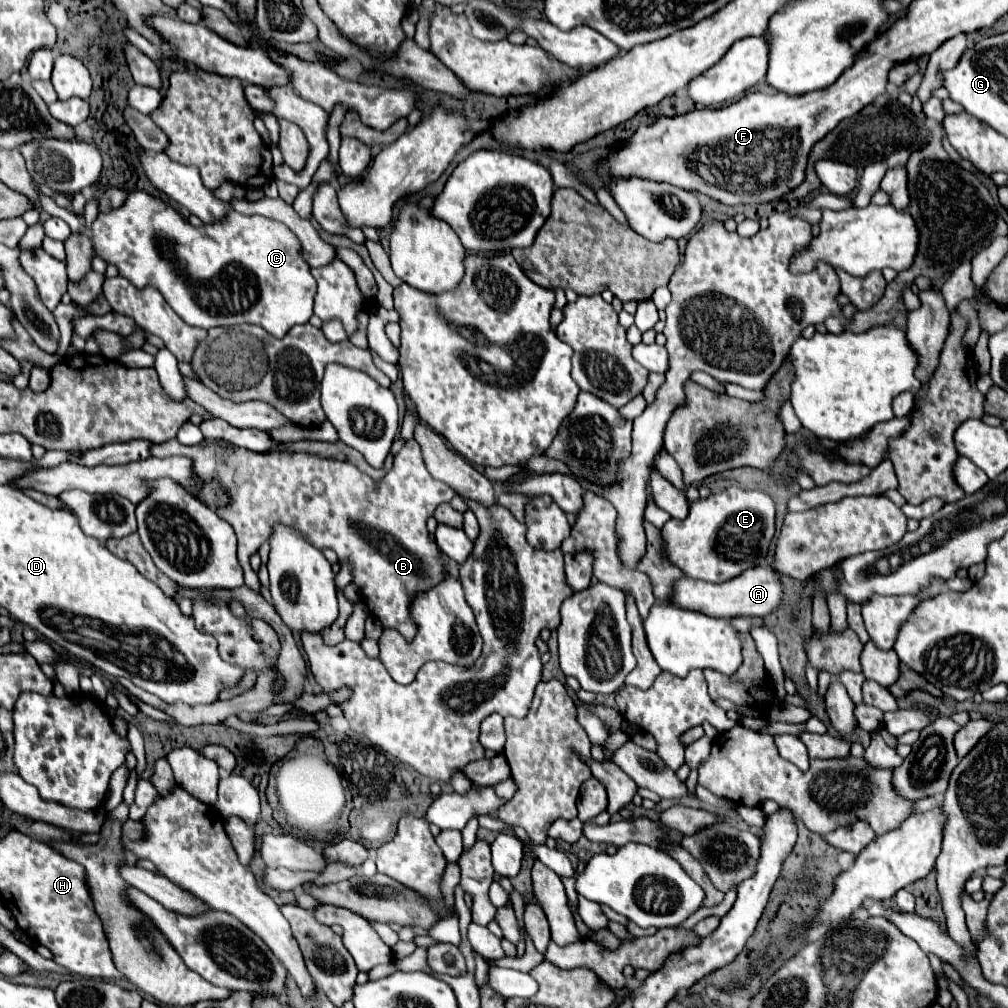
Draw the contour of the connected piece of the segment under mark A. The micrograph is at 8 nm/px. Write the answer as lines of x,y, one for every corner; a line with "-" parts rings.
756,565
754,569
748,569
746,573
740,573
740,577
734,577
726,583
706,583
682,577
674,583
670,599
670,603
674,603
676,607
722,619
734,619
740,615
766,617
780,605
780,601
782,601
782,581
770,565
764,567

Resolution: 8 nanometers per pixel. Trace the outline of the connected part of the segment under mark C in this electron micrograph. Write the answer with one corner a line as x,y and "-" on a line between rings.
146,191
128,195
122,207
112,211
98,211
90,227
94,253
118,267
118,275
130,279
138,289
158,289
168,305
192,327
212,329
240,323
260,325
274,337
284,337
290,327
308,323
312,317
316,279
310,275
308,263
300,257
300,243
286,225
260,215
242,215
232,209
224,221
216,225
192,227
172,205

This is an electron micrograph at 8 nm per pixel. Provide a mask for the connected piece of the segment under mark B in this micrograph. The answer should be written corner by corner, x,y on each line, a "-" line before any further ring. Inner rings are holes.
170,439
170,441
164,441
164,443
154,445
154,447
152,447
152,455
154,455
154,457
176,457
176,455
188,457
188,459
192,461
194,473
196,473
200,479
204,479
206,483
208,483
208,481
218,481
218,483
222,483
222,487
226,489
226,495
228,495
228,505
226,505
226,507
220,507
216,513
218,513
224,521
228,521
228,523
232,525
232,529
236,531
236,537
238,537
238,561
240,561
240,565
242,565
244,571
244,583
246,587
250,587
250,589
254,589
256,593
260,593
260,581
257,573
251,568
250,558
252,557
252,553
256,553
258,547
268,539
268,535
270,535
270,531
272,531
272,525
278,523
278,521
282,521
282,523
286,523
286,525
292,525
294,529
300,529
300,531
310,539
312,545
318,545
318,549
332,549
332,551
336,551
338,561
340,561
340,563
348,563
348,565
352,567
354,583
358,585
358,589
360,589
360,593
362,593
364,605
368,607
368,611
370,611
372,615
376,613
376,617
382,621
384,627
394,627
394,629
398,629
408,641
416,635
416,627
414,627
414,623
412,623
412,619
410,619
410,615
408,615
408,603
410,603
410,599
412,599
414,593
426,591
426,589
434,587
434,585
440,581
442,571
444,571
444,563
442,563
442,559
438,557
438,547
436,547
434,541
428,539
426,519
434,515
436,507
438,507
442,501
444,501
444,503
450,503
450,499
454,497
454,491
452,491
446,483
436,481
434,477
430,477
430,471
426,469
426,463
422,461
422,449
418,449
418,443
416,443
414,439
406,441
406,445
398,451
398,455
396,455
396,459
394,459
394,467
386,473
386,477
380,481
378,487
376,487
376,483
374,483
366,473
358,471
358,469
356,469
352,463
348,463
348,461
322,459
322,457
314,457
314,455
306,455
306,453
292,453
292,455
284,455
284,453
254,453
254,451
248,451
248,449
242,449
242,447
234,447
234,445
228,443
228,441
210,441
210,439
202,439
202,441
196,443
196,445
182,445
182,443
178,443
178,439

